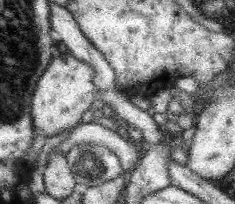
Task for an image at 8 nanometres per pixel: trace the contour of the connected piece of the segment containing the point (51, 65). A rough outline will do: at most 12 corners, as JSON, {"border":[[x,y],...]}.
{"border":[[53,53],[31,96],[34,135],[74,128],[96,91],[92,67]]}

